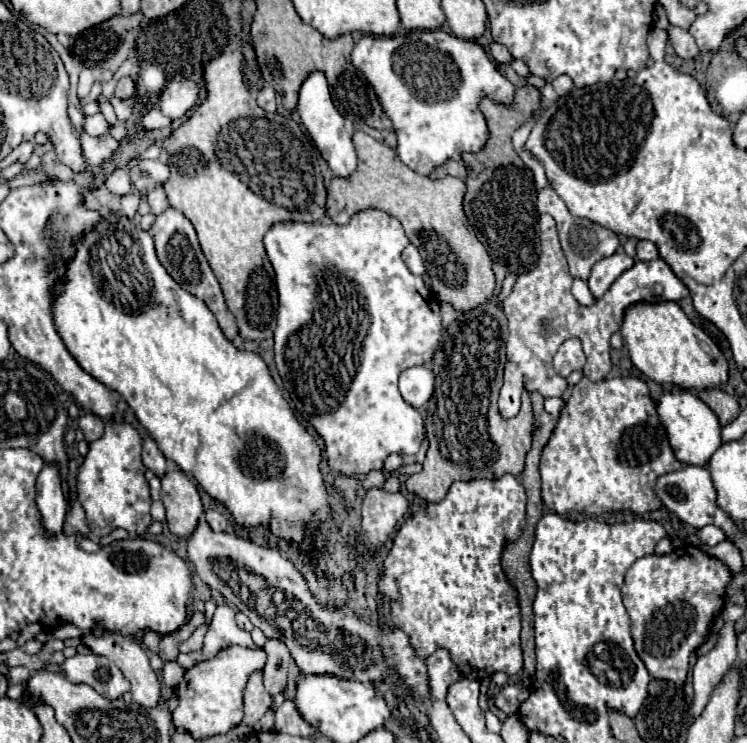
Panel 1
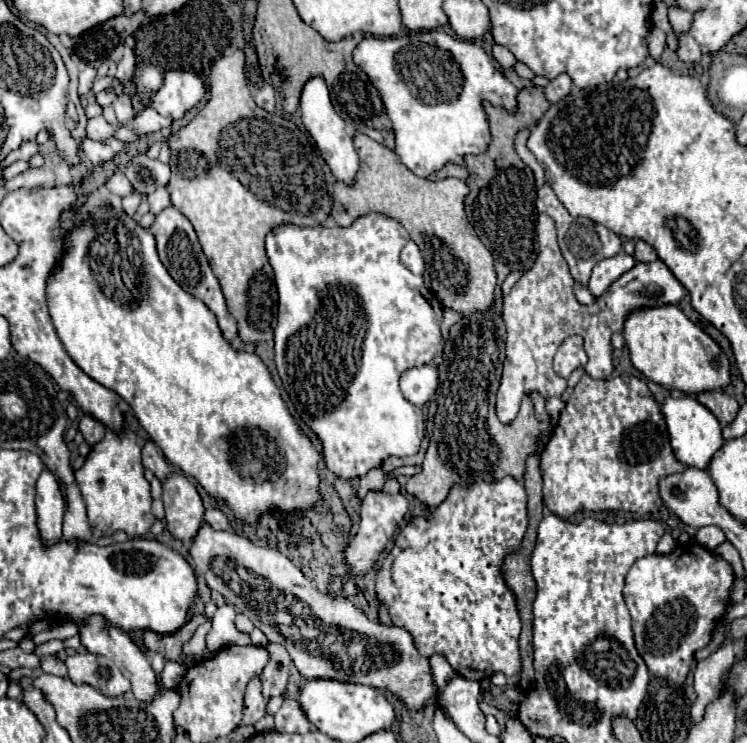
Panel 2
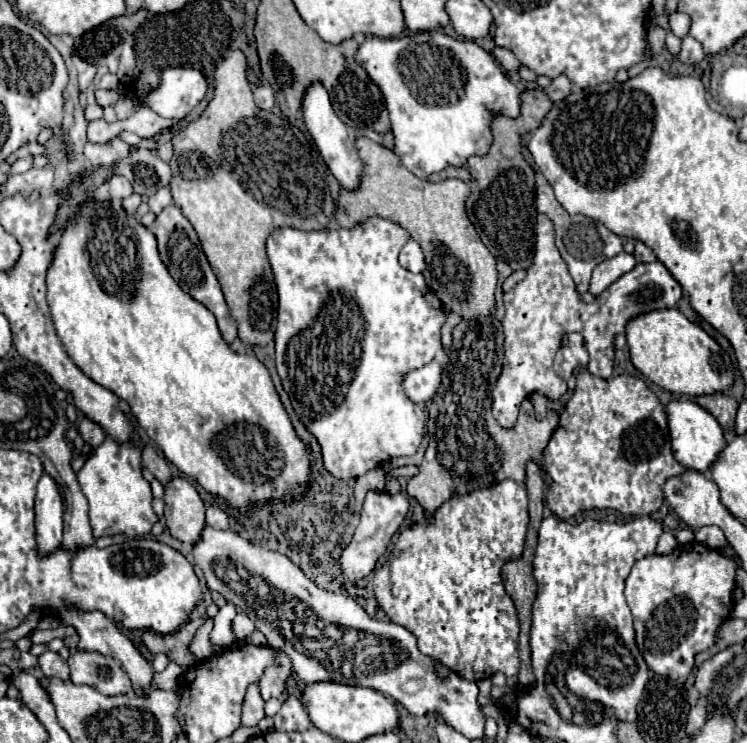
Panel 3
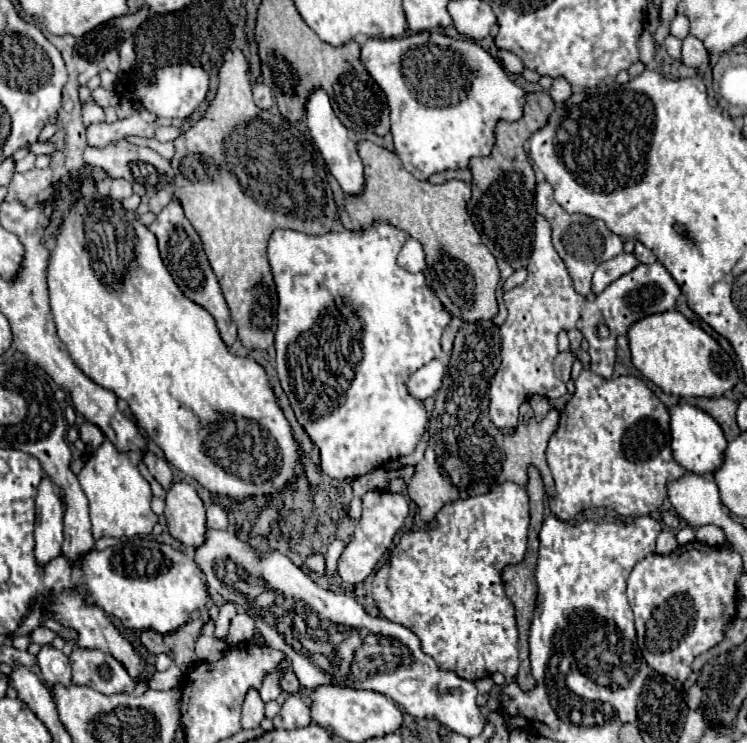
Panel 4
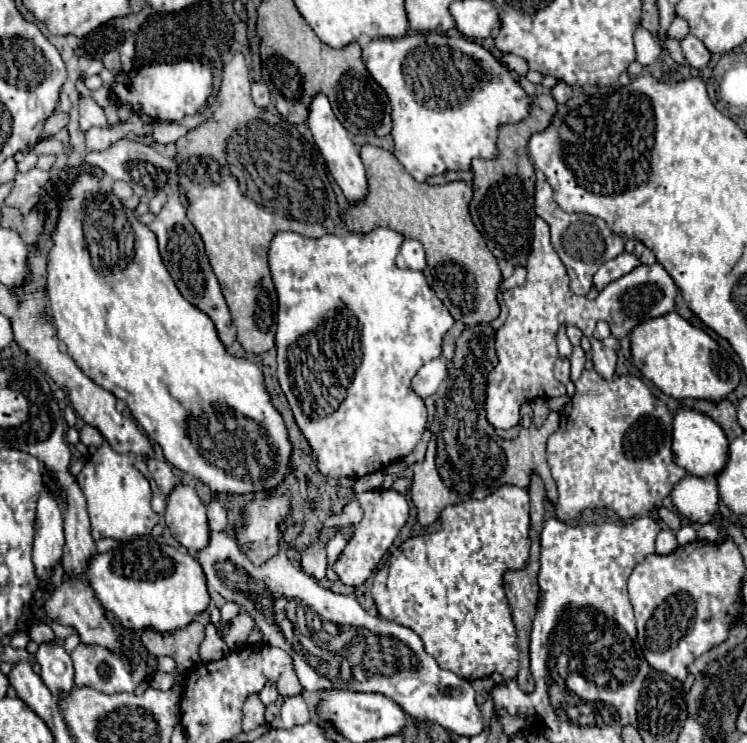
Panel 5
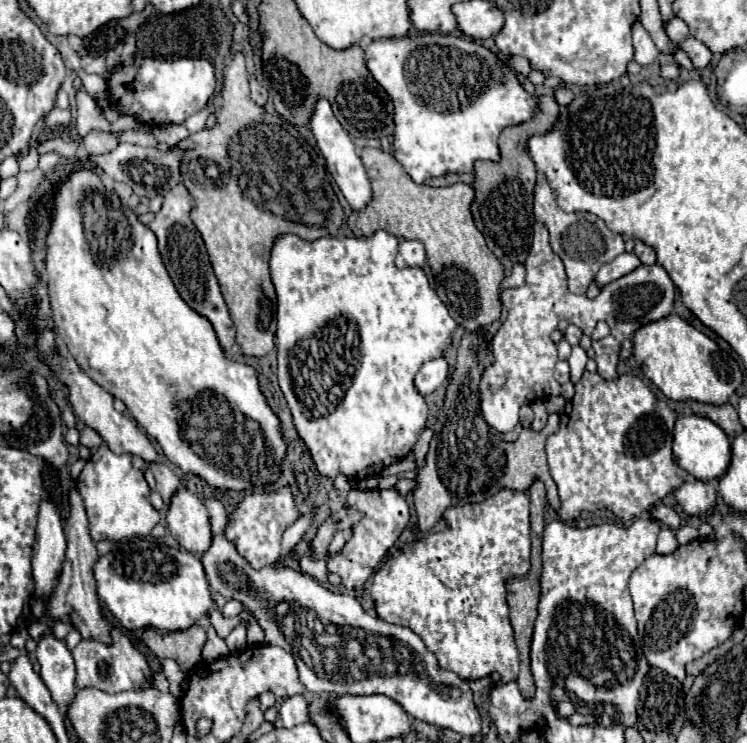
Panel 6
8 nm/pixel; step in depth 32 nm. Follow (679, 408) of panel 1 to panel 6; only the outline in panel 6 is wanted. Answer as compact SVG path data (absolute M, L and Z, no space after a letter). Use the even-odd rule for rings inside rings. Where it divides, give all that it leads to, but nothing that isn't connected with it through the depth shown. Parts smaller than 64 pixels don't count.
M682 414L674 424L674 460L680 468L698 480L718 480L730 464L730 440L712 420L698 414Z

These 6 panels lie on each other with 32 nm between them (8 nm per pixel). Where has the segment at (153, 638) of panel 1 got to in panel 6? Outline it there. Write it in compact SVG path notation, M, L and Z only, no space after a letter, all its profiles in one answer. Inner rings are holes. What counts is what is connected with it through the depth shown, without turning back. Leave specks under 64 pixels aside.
M200 624L184 632L160 632L154 628L144 630L142 642L162 660L174 658L184 670L192 670L202 662L202 644L206 642L206 632Z

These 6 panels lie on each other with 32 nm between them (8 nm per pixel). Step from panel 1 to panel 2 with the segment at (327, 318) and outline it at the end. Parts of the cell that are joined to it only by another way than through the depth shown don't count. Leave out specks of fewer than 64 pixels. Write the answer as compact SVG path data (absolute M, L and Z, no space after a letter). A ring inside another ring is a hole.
M368 212L354 220L352 226L340 228L340 226L294 226L294 224L282 224L268 232L266 236L266 252L270 258L270 264L274 268L274 280L278 288L278 326L274 330L274 342L276 342L276 368L284 382L286 392L290 394L290 400L294 402L300 418L316 432L316 436L322 440L322 454L326 460L328 470L342 478L356 478L364 476L372 468L380 468L382 462L396 454L396 456L412 456L418 452L420 442L424 438L424 414L418 406L410 404L400 388L398 380L402 372L414 366L424 366L426 362L432 362L436 354L442 350L442 334L440 334L440 322L442 322L442 306L436 300L436 296L426 288L422 276L414 276L402 262L400 262L400 240L410 240L406 230L398 220L392 220L380 212Z

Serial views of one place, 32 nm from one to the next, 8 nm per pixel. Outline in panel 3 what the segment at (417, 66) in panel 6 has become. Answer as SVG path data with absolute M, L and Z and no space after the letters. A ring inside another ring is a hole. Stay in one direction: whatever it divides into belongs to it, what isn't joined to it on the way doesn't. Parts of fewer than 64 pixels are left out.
M438 30L416 32L402 38L368 36L356 52L356 62L368 72L384 96L396 138L394 152L400 156L402 164L418 178L428 178L432 172L440 172L446 166L464 166L468 156L486 154L492 144L492 118L496 114L510 118L516 118L520 114L520 90L508 80L492 54L470 40L452 38Z

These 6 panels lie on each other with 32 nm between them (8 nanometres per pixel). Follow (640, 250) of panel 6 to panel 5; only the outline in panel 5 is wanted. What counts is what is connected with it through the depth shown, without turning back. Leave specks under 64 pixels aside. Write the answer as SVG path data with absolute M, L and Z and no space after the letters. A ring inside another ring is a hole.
M636 240L636 250L634 250L634 254L638 256L638 260L642 262L642 264L654 264L656 262L656 256L654 256L654 252L650 250L650 248L646 248L642 242L638 242Z

